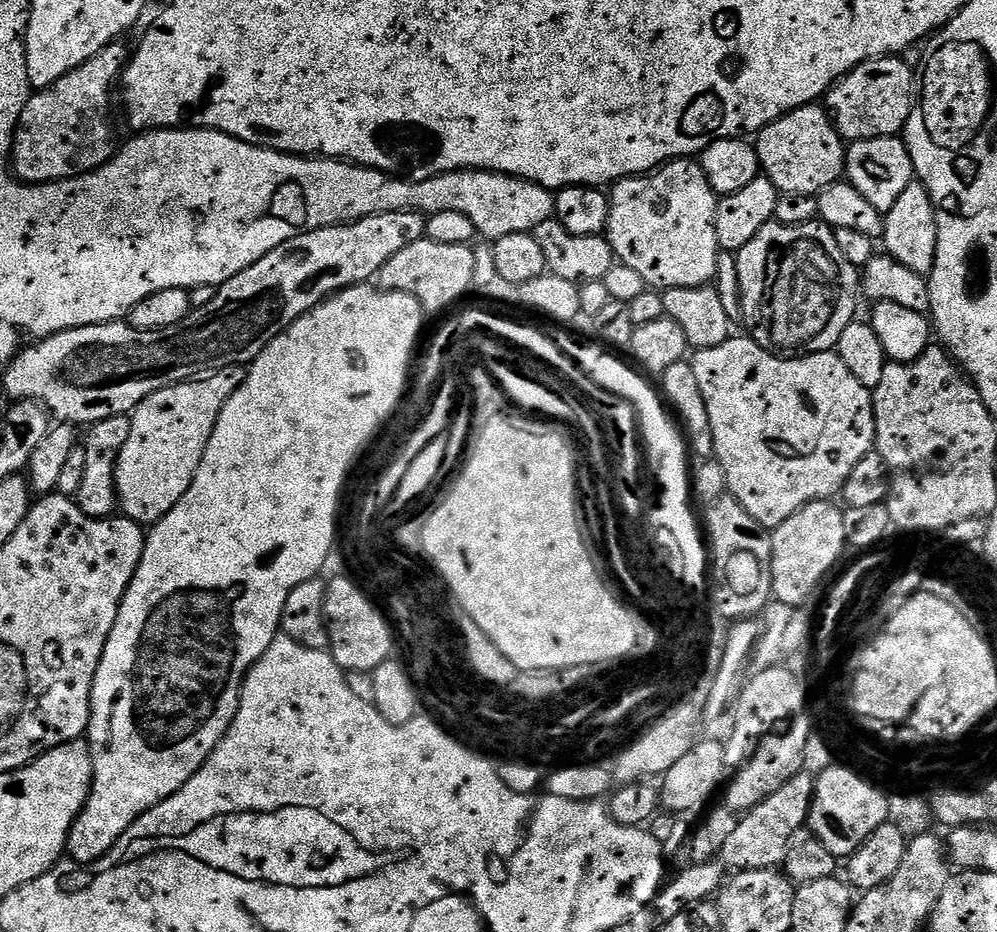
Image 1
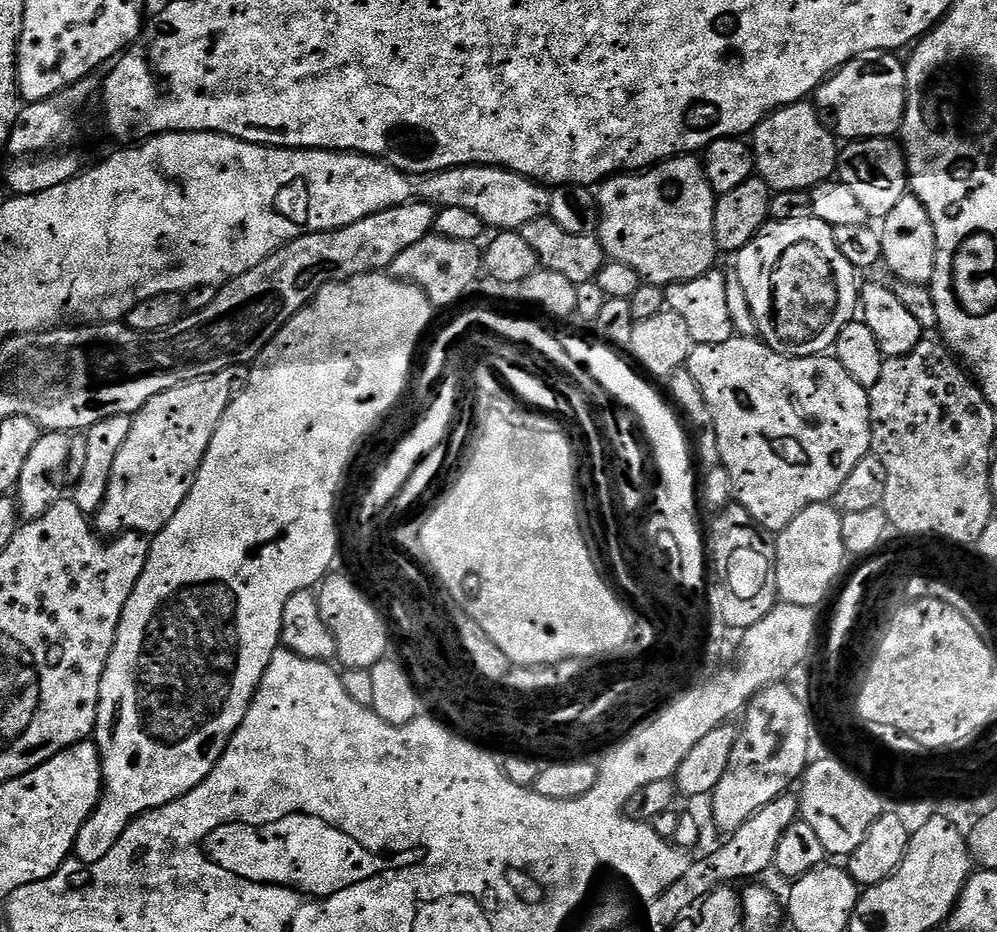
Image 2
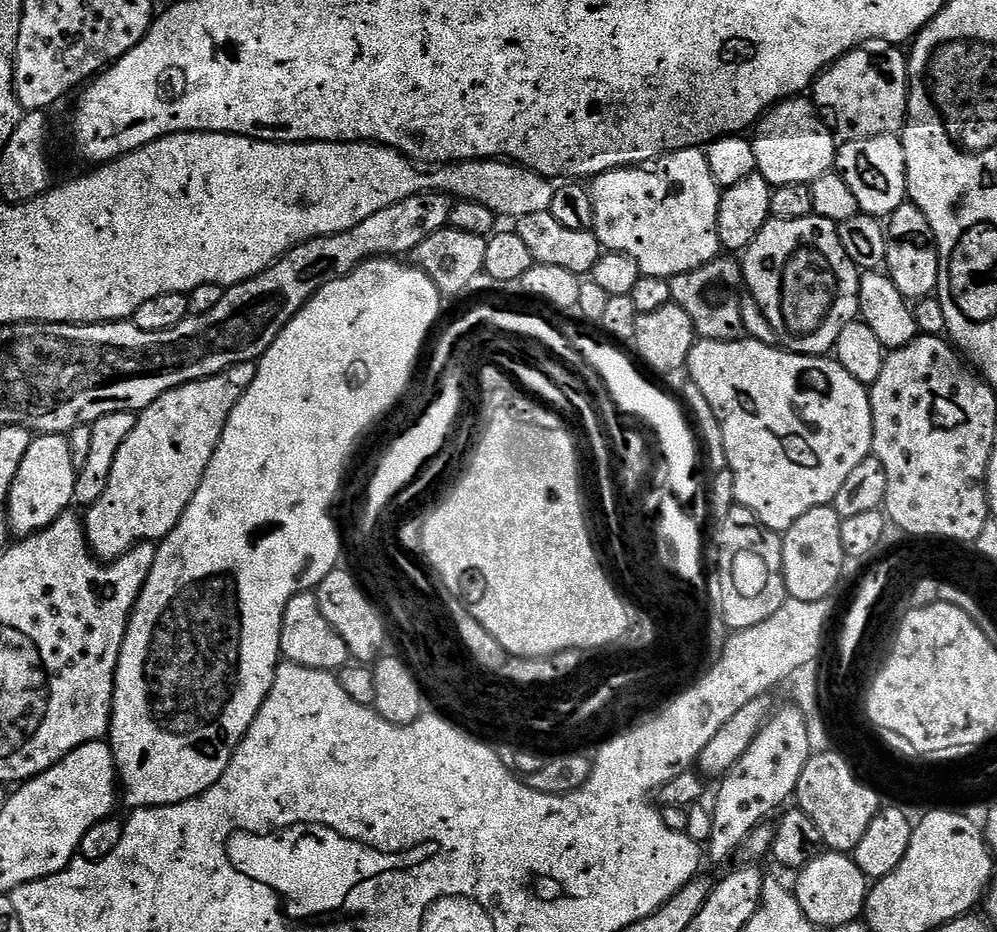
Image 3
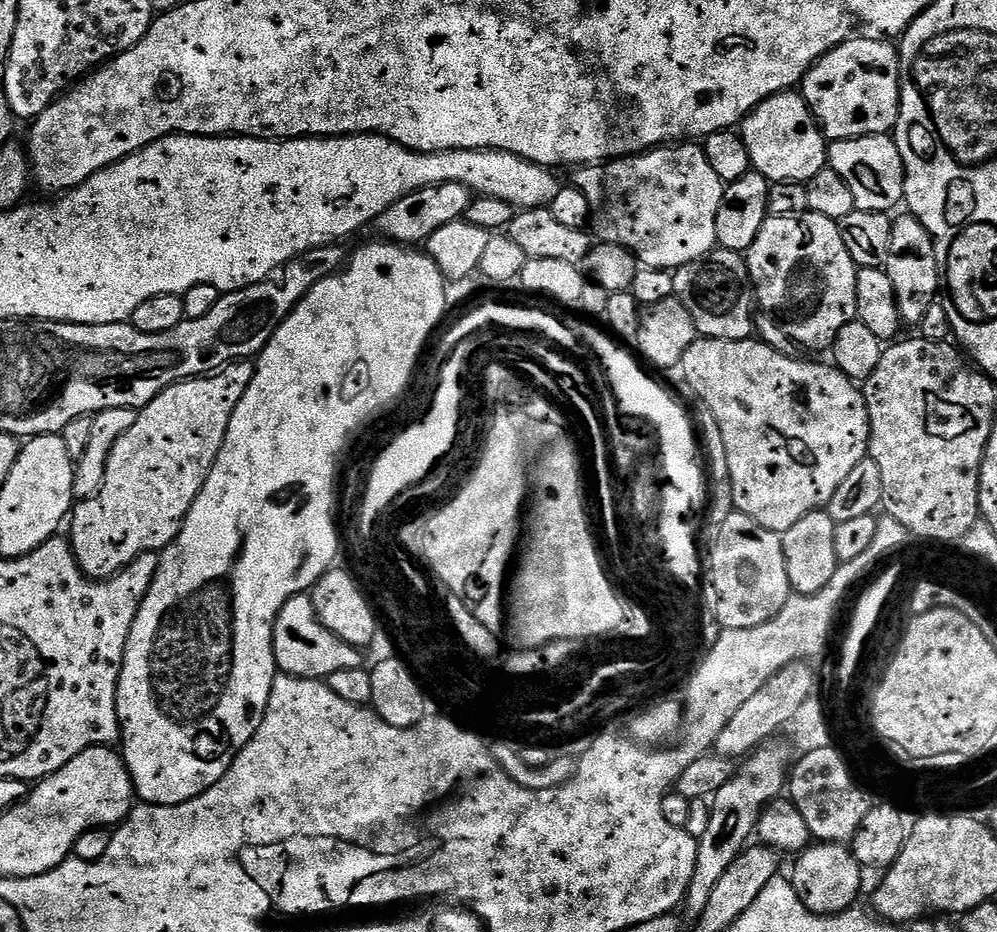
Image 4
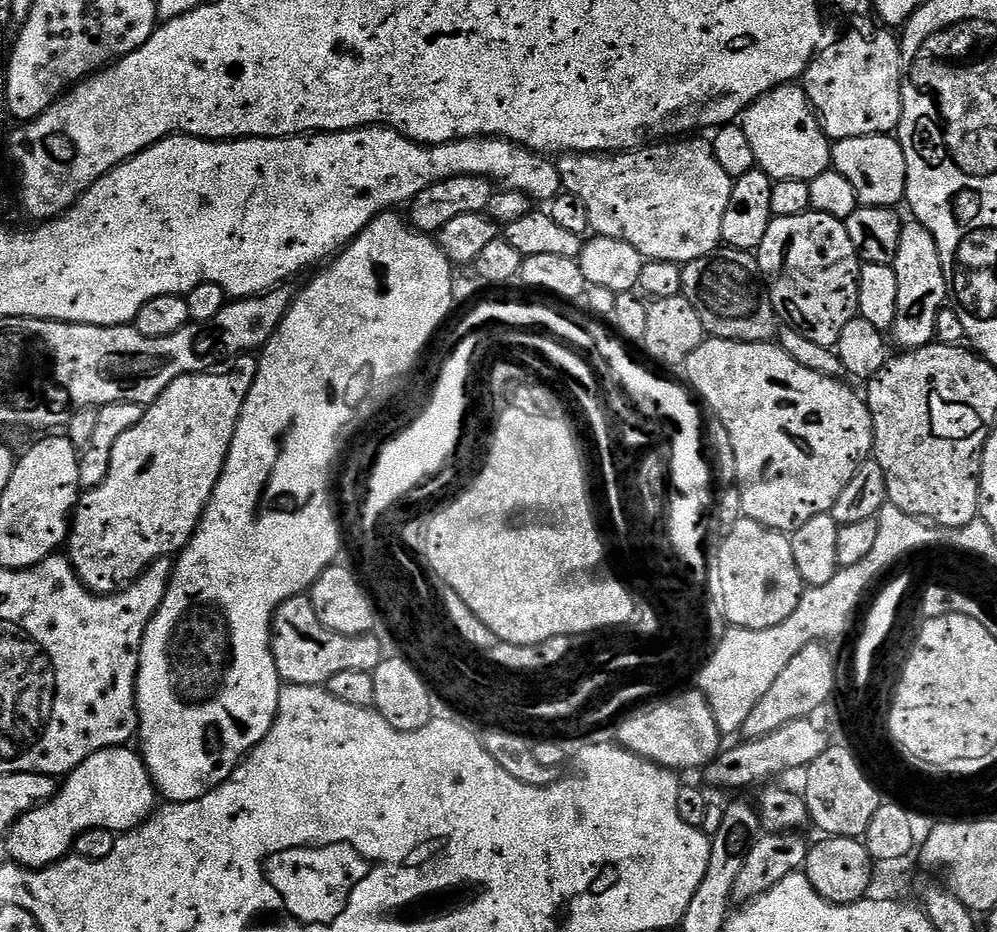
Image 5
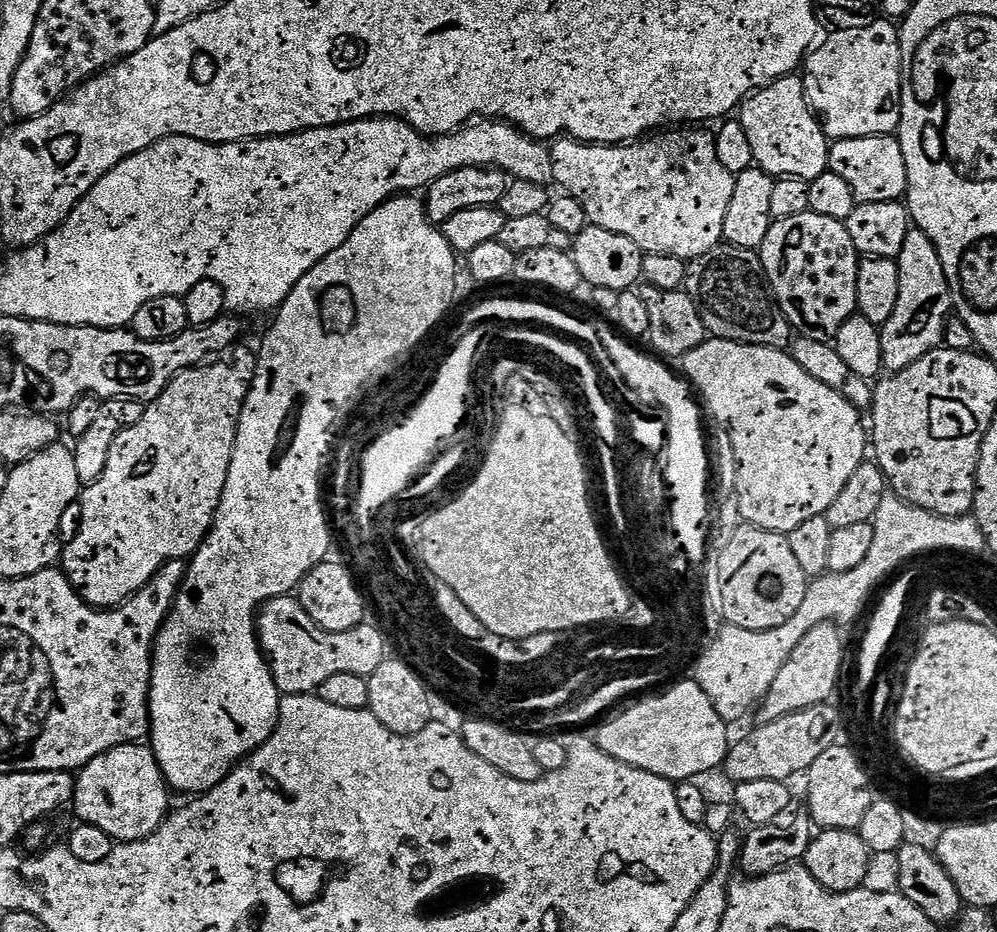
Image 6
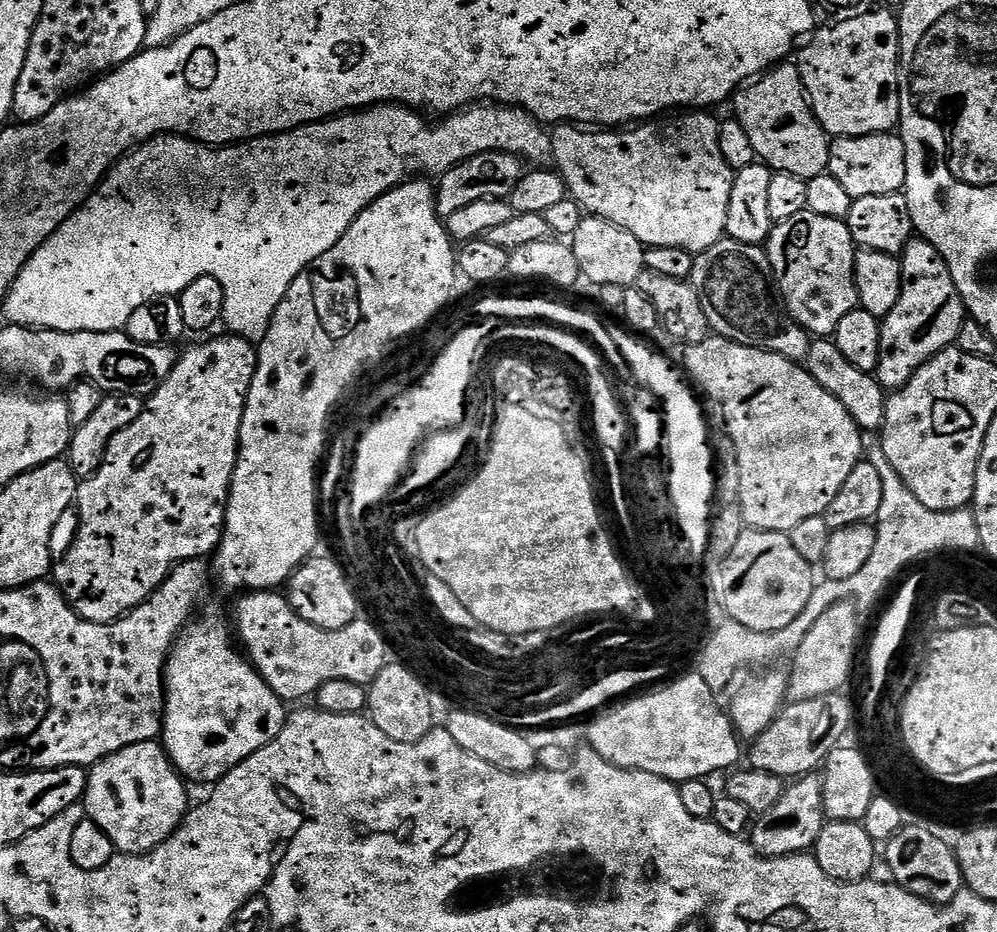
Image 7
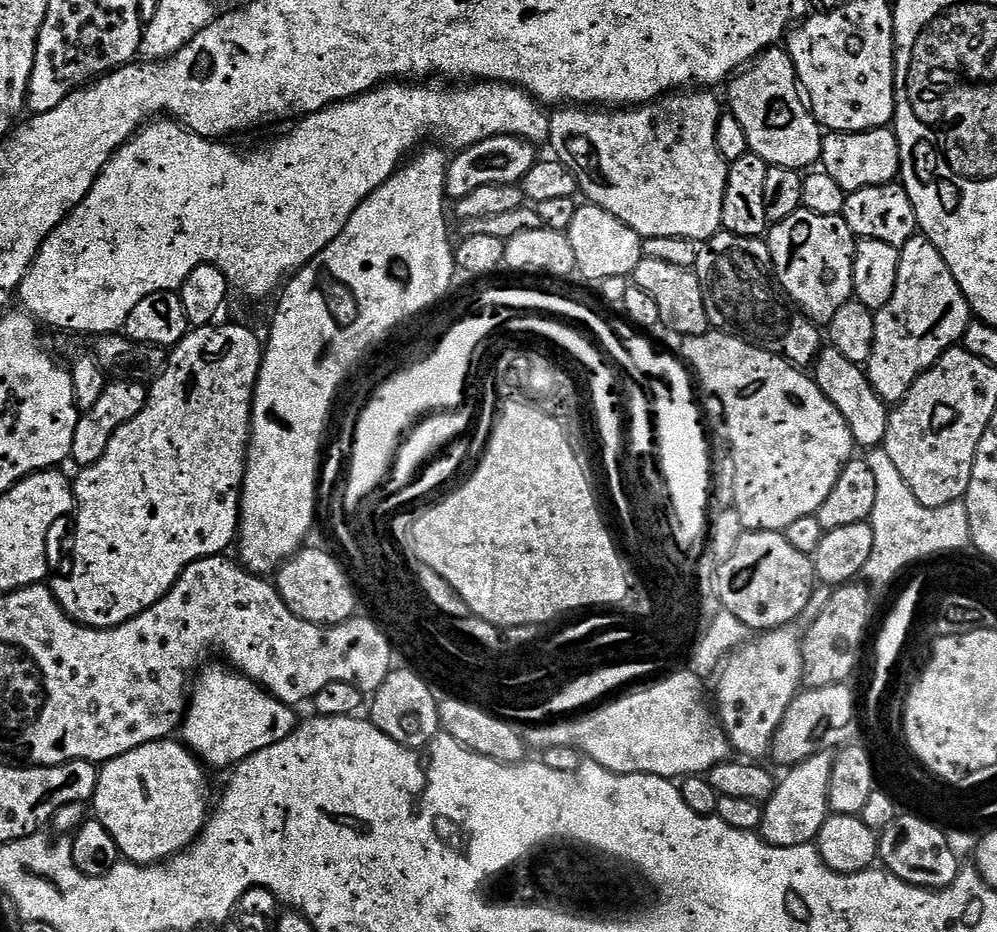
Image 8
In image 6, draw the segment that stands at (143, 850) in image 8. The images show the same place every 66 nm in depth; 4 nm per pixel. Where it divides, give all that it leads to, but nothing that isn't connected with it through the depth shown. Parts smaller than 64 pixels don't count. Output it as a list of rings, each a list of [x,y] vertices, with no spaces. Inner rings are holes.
[[[147,743],[123,744],[111,748],[106,754],[98,754],[89,764],[79,769],[76,776],[77,821],[97,828],[111,836],[113,841],[129,844],[142,838],[150,838],[158,826],[168,817],[170,789],[162,770]]]

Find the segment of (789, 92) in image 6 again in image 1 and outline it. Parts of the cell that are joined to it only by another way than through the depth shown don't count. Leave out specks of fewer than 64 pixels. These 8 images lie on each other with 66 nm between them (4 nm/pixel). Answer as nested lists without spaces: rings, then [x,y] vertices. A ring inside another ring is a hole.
[[[816,104],[795,108],[773,124],[767,124],[755,137],[754,147],[763,175],[772,180],[780,192],[819,194],[837,183],[846,172],[845,141],[836,131],[831,116]]]

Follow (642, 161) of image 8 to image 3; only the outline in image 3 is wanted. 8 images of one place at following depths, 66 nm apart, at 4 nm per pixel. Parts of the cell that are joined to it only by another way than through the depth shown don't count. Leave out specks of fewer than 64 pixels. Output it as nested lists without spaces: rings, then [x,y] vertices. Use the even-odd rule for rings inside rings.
[[[683,148],[639,166],[603,172],[591,181],[590,191],[594,202],[594,231],[601,249],[634,258],[641,276],[671,280],[678,274],[698,270],[698,266],[709,264],[721,255],[718,206],[722,189],[714,174],[710,174],[710,162],[700,148]]]

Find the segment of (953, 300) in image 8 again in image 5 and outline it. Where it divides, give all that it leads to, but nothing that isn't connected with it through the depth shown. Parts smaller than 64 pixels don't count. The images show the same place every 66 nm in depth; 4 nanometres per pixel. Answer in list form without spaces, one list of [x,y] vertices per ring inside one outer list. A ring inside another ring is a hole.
[[[914,218],[909,219],[904,224],[902,238],[898,238],[898,254],[891,265],[898,278],[898,314],[890,333],[891,339],[896,339],[904,350],[933,343],[937,339],[936,323],[940,312],[946,307],[950,289],[948,278],[942,270],[938,246],[930,230],[926,230],[926,226]]]

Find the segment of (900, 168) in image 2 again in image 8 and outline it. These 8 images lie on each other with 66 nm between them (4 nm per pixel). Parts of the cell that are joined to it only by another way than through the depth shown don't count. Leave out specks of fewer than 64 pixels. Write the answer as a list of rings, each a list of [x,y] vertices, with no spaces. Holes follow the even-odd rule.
[[[891,127],[872,132],[841,132],[824,136],[823,171],[847,194],[891,184],[900,176],[900,143]]]

